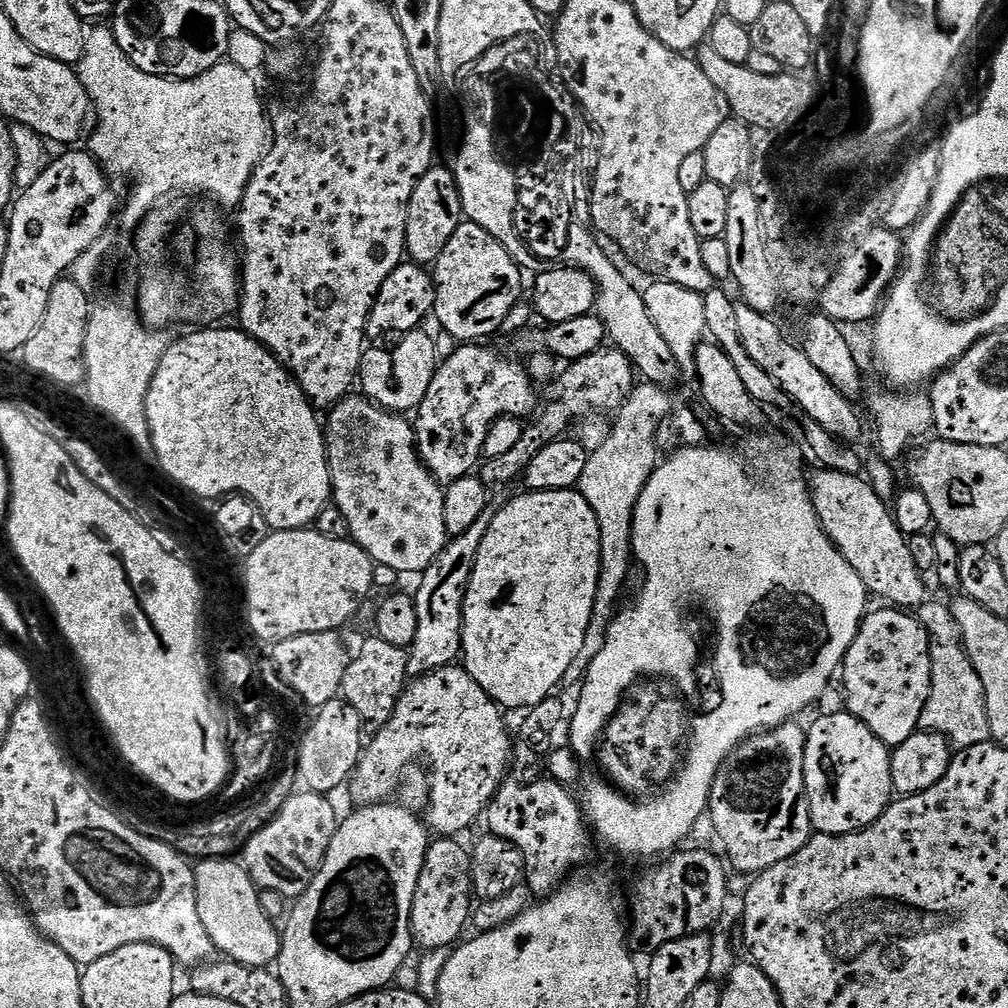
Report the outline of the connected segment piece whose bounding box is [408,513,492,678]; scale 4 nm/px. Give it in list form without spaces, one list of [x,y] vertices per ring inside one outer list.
[[[484,514],[474,522],[472,526],[462,534],[453,537],[442,554],[421,573],[421,582],[417,592],[414,592],[415,609],[418,613],[418,629],[414,634],[414,642],[408,657],[409,677],[419,678],[427,672],[433,672],[439,668],[447,668],[457,663],[462,652],[463,610],[465,592],[468,589],[470,574],[473,572],[474,562],[477,560],[478,549],[482,539],[486,536],[486,530],[490,528],[492,521],[484,520]]]

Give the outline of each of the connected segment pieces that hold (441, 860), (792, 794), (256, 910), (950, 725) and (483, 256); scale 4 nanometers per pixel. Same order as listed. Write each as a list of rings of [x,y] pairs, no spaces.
[[[456,838],[433,839],[418,878],[416,905],[412,908],[412,939],[424,950],[451,949],[461,939],[459,936],[463,934],[468,915],[472,912],[472,857],[469,849],[464,849],[458,841]]]
[[[796,722],[779,724],[777,728],[770,728],[766,732],[757,732],[748,737],[744,743],[733,750],[731,756],[724,759],[724,765],[718,770],[714,778],[712,793],[708,799],[708,812],[712,816],[712,828],[720,835],[724,848],[728,851],[727,859],[732,859],[731,867],[740,872],[759,874],[798,854],[802,846],[812,839],[814,829],[808,797],[804,795],[804,763],[806,762],[805,729],[799,728]]]
[[[204,858],[195,865],[198,914],[217,951],[227,959],[251,968],[275,965],[280,958],[281,933],[262,910],[258,885],[249,872],[234,861],[232,858]]]
[[[925,602],[918,609],[918,619],[928,631],[930,642],[930,698],[926,710],[922,710],[920,728],[942,734],[957,749],[989,743],[992,735],[982,678],[978,678],[978,670],[974,670],[974,662],[970,662],[964,649],[962,630],[954,620],[951,607],[947,603]]]
[[[461,222],[434,265],[434,320],[456,342],[484,342],[487,336],[496,336],[510,310],[521,303],[520,272],[521,265],[498,242],[498,238],[486,234],[482,226]]]

